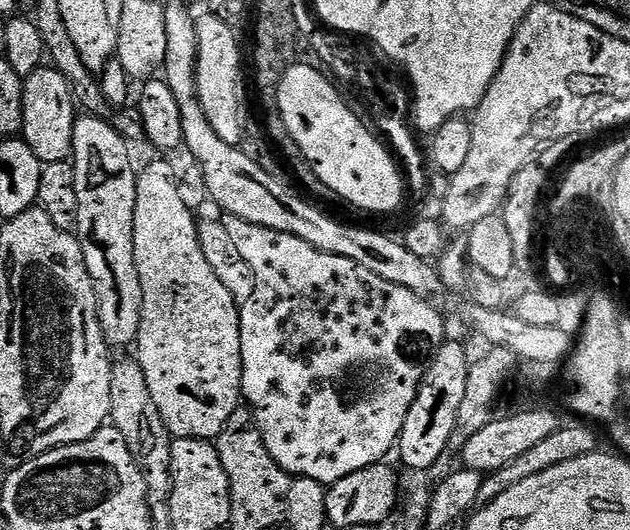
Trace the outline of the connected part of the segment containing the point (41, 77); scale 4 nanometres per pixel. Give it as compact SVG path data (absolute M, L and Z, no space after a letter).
M41 67L23 82L22 140L44 165L68 160L73 141L72 127L77 120L77 106L72 100L69 83L52 67Z

